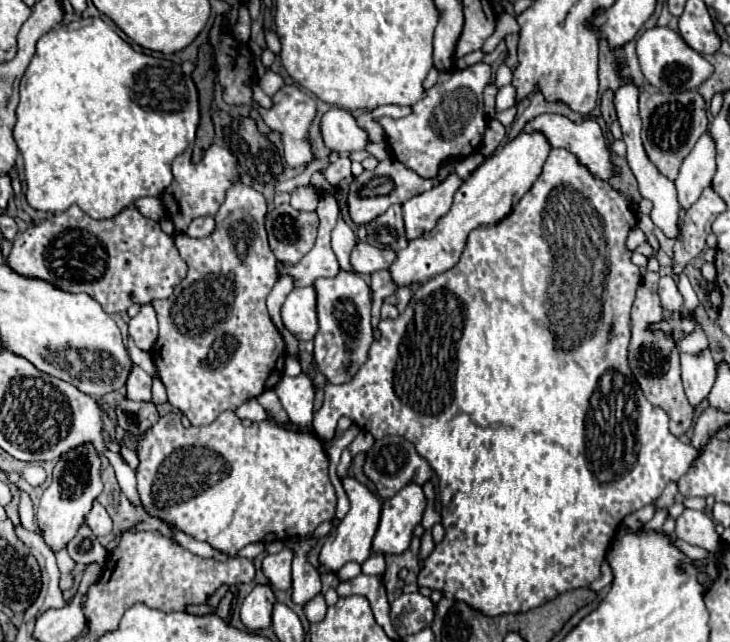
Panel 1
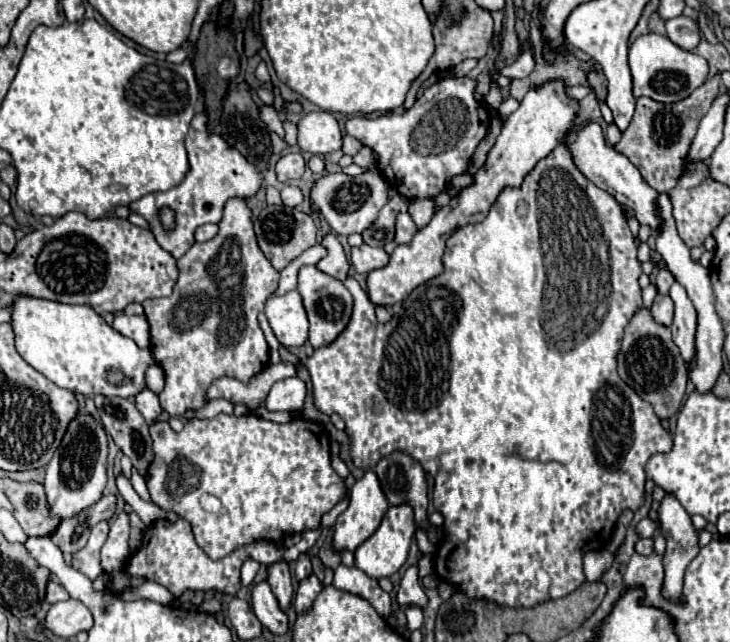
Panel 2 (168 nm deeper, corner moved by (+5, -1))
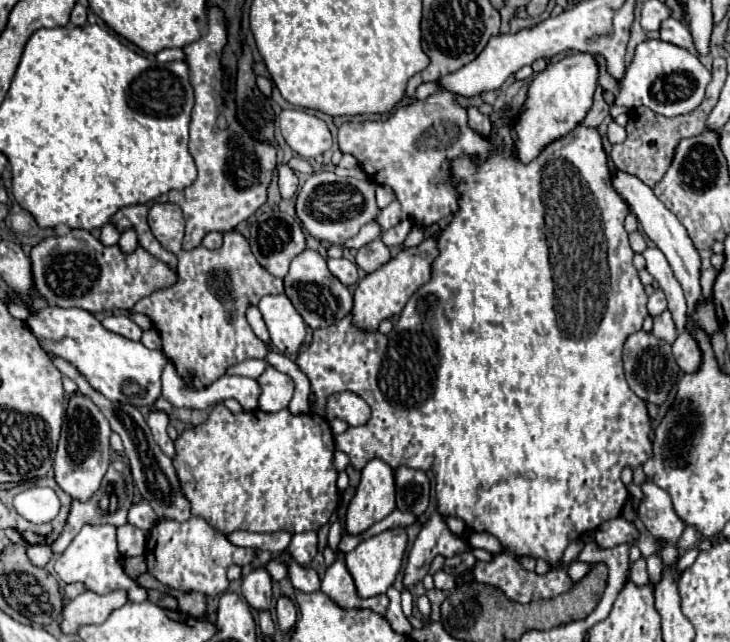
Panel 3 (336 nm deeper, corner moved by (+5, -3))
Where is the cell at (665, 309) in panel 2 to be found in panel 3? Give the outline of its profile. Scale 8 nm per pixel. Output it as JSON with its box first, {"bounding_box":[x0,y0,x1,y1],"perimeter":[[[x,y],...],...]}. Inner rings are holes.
{"bounding_box":[651,311,677,343],"perimeter":[[[669,311],[653,317],[653,331],[651,333],[657,339],[663,339],[667,343],[673,343],[677,339],[677,329],[673,325],[673,319],[671,319],[671,313]]]}

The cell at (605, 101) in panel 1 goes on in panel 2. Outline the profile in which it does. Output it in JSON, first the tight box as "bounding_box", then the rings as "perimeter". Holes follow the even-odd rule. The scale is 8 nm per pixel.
{"bounding_box":[589,73,607,103],"perimeter":[[[589,73],[589,83],[595,89],[597,101],[603,103],[605,97],[607,97],[607,79],[605,79],[605,75],[601,75],[601,73]]]}

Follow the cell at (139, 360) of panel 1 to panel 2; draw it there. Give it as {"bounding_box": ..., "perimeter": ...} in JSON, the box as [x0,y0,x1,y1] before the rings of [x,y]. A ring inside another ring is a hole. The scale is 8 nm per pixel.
{"bounding_box":[145,365,163,393],"perimeter":[[[149,365],[145,371],[145,383],[153,393],[163,391],[163,369],[159,365]]]}

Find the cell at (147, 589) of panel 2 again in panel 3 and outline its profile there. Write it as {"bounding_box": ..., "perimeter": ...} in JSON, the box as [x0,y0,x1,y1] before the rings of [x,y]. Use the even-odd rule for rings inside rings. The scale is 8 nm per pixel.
{"bounding_box":[55,525,147,601],"perimeter":[[[83,525],[65,553],[55,561],[55,573],[63,583],[83,583],[89,591],[109,593],[113,589],[127,589],[131,601],[145,601],[147,591],[125,575],[123,557],[117,549],[117,529],[113,525]]]}

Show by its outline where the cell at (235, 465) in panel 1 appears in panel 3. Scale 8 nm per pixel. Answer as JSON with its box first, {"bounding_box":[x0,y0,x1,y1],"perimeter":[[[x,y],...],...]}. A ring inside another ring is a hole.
{"bounding_box":[175,403,337,533],"perimeter":[[[223,403],[215,405],[209,419],[195,427],[195,429],[187,429],[177,441],[175,441],[175,451],[177,451],[177,457],[175,457],[175,469],[177,469],[177,475],[179,475],[179,481],[181,481],[181,489],[185,493],[185,497],[191,501],[191,509],[193,509],[193,515],[197,517],[203,517],[209,525],[213,525],[217,531],[221,533],[231,533],[231,531],[237,531],[237,529],[243,529],[243,531],[249,531],[249,533],[273,533],[273,531],[289,531],[289,533],[303,533],[303,531],[317,531],[319,527],[323,527],[329,517],[333,515],[333,511],[337,509],[337,469],[333,467],[333,453],[335,453],[335,439],[333,439],[333,433],[331,433],[331,425],[327,419],[323,417],[317,417],[317,413],[291,413],[289,409],[283,409],[283,411],[277,411],[277,413],[265,413],[261,409],[255,409],[255,411],[245,411],[245,413],[239,413],[239,415],[233,415]]]}

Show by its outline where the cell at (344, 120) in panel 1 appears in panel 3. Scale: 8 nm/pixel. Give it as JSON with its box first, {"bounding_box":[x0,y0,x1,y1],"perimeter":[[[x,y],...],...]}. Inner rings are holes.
{"bounding_box":[279,109,331,159],"perimeter":[[[303,109],[281,111],[279,127],[287,145],[305,159],[315,159],[331,147],[331,133],[325,121]]]}

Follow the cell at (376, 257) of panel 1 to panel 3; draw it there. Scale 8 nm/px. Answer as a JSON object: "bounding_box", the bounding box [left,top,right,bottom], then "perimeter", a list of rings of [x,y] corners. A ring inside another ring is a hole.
{"bounding_box":[357,239,391,273],"perimeter":[[[375,239],[371,243],[367,243],[365,247],[361,247],[357,251],[357,265],[365,271],[365,273],[373,273],[375,269],[379,269],[383,263],[387,263],[391,259],[387,245],[381,239]]]}

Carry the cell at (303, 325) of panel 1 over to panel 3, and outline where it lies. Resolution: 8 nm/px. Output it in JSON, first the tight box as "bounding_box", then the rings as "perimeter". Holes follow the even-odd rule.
{"bounding_box":[259,295,305,355],"perimeter":[[[269,295],[259,301],[271,343],[283,355],[297,353],[305,339],[305,321],[285,295]]]}

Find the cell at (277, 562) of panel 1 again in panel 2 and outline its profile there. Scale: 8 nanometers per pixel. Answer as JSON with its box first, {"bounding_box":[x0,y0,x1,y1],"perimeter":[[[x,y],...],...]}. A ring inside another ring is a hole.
{"bounding_box":[267,561,293,609],"perimeter":[[[277,561],[267,567],[267,583],[271,585],[279,605],[283,609],[289,607],[291,597],[293,597],[293,585],[291,585],[291,573],[289,573],[289,563],[287,561]]]}

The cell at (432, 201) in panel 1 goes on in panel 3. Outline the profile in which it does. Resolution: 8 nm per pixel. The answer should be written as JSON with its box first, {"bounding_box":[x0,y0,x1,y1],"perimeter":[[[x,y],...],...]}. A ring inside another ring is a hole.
{"bounding_box":[381,219,411,247],"perimeter":[[[405,219],[397,227],[391,227],[385,233],[381,233],[381,239],[383,239],[383,243],[387,247],[391,247],[391,245],[403,245],[403,241],[405,241],[405,237],[407,237],[409,231],[411,231],[411,225],[409,225],[409,219]]]}

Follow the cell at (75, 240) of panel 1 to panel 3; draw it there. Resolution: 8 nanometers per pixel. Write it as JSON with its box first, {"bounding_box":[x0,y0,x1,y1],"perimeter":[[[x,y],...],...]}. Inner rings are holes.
{"bounding_box":[31,229,177,313],"perimeter":[[[73,229],[65,237],[49,237],[31,251],[35,293],[45,297],[49,305],[79,307],[89,313],[123,309],[129,311],[141,297],[157,289],[169,287],[177,275],[157,257],[137,247],[135,253],[123,255],[117,245],[105,247],[89,231]]]}

